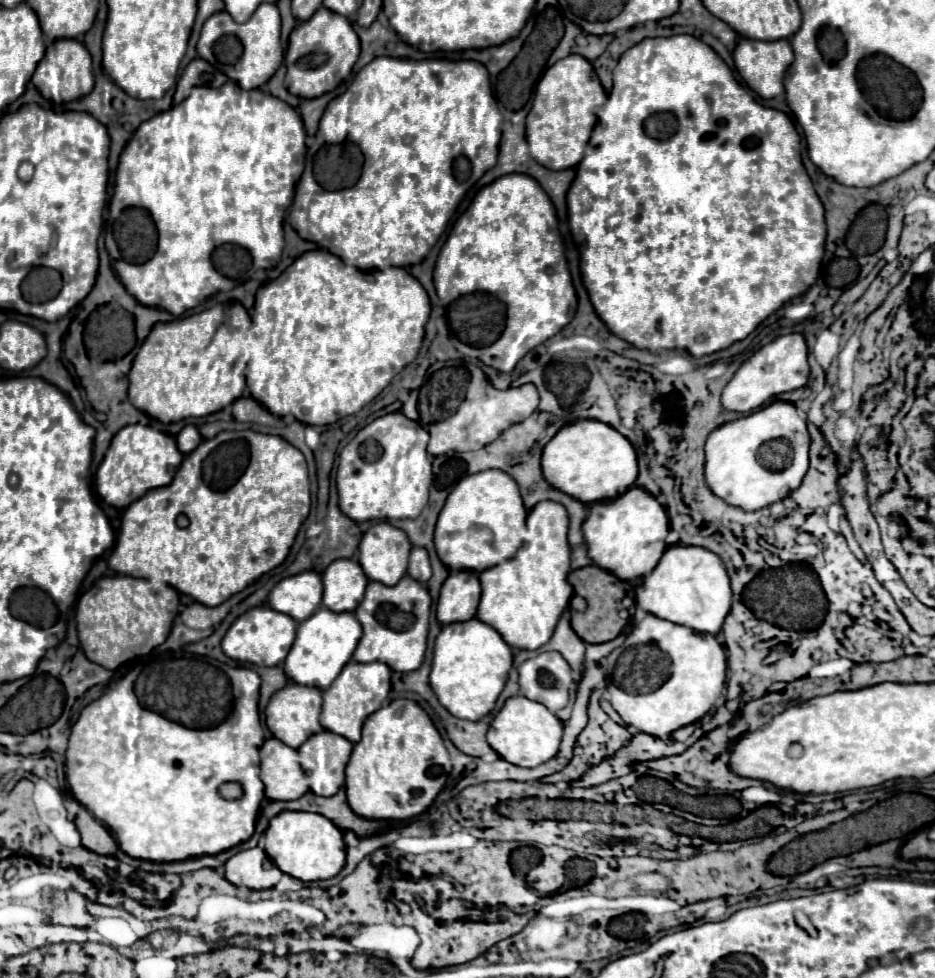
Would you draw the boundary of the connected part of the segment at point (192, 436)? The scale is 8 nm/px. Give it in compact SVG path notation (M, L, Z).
M192 424L184 426L184 428L180 430L180 434L176 436L176 444L178 444L178 448L180 448L182 454L190 454L200 442L202 442L202 436L200 436L200 432L196 430L196 426L192 426Z

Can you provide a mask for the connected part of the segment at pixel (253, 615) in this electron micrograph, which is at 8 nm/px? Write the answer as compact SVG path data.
M256 606L242 614L222 638L222 650L228 658L238 662L250 662L256 666L278 666L284 662L296 634L296 622L282 612L268 606Z

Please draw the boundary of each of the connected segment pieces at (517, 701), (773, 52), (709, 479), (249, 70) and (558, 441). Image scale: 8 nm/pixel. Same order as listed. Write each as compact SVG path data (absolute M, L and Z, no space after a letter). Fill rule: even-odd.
M526 696L508 698L492 720L492 728L488 730L488 744L500 754L500 758L522 768L536 768L554 758L558 754L560 740L562 722L552 712L548 712L548 708L528 700Z
M742 38L734 50L734 62L742 76L742 80L764 100L776 98L784 92L784 74L788 66L792 64L792 46L788 40L776 40L776 42L760 42L760 40L746 40Z
M776 400L772 404L768 404L766 408L760 408L748 416L742 416L734 422L728 422L728 424L722 424L720 428L716 428L710 436L708 436L708 442L704 446L706 450L706 466L704 466L704 476L706 476L706 484L708 488L712 490L712 494L716 494L718 498L722 498L724 502L728 502L730 506L738 506L742 510L748 510L748 512L754 512L754 510L760 510L760 508L766 508L782 498L786 498L792 490L796 490L800 484L802 484L802 478L804 474L808 472L808 446L810 446L810 436L808 436L808 430L806 430L806 422L798 416L796 412L796 406L790 404L790 402L782 402L782 400ZM800 424L800 434L794 432L794 426ZM770 440L788 440L790 442L790 448L794 454L784 454L784 458L790 458L790 466L786 462L786 466L782 470L770 470L770 468L764 468L760 464L760 458L758 458L758 448Z
M260 4L252 18L244 24L236 24L228 12L212 14L204 22L196 50L202 60L214 64L230 80L238 82L242 90L260 88L272 78L284 58L280 42L280 12L276 4Z
M578 420L562 428L544 448L542 474L550 486L580 500L582 504L596 504L614 500L624 494L638 476L638 462L632 444L608 424L596 420Z

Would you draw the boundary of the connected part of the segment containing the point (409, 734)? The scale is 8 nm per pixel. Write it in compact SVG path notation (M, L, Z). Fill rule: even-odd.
M392 700L388 706L380 708L362 728L362 740L354 746L350 762L346 766L346 796L348 806L366 820L412 820L422 816L434 798L444 788L452 762L444 748L444 742L434 728L428 714L414 700Z

